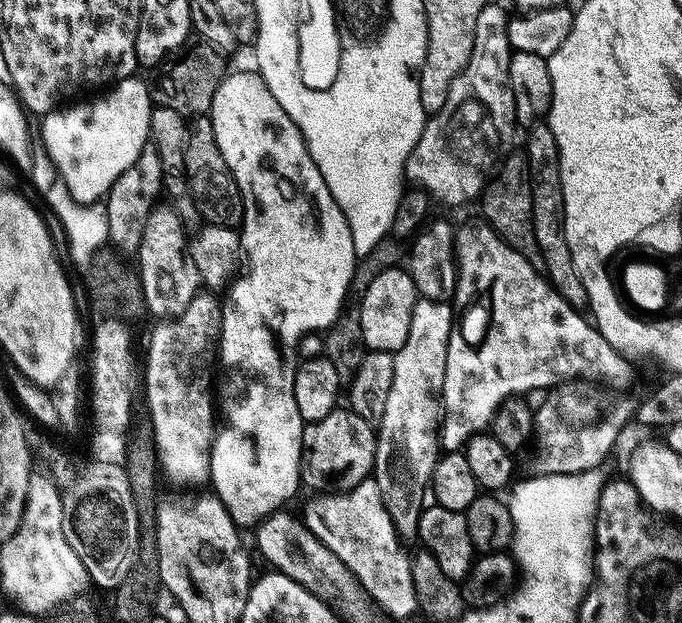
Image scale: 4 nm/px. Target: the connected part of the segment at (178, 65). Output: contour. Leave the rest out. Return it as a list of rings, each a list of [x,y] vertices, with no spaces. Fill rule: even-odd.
[[[203,42],[185,43],[183,48],[176,49],[168,59],[151,69],[146,83],[148,93],[152,96],[153,105],[170,110],[178,110],[185,118],[200,118],[211,113],[214,94],[226,75],[225,57],[214,50],[214,46]]]

